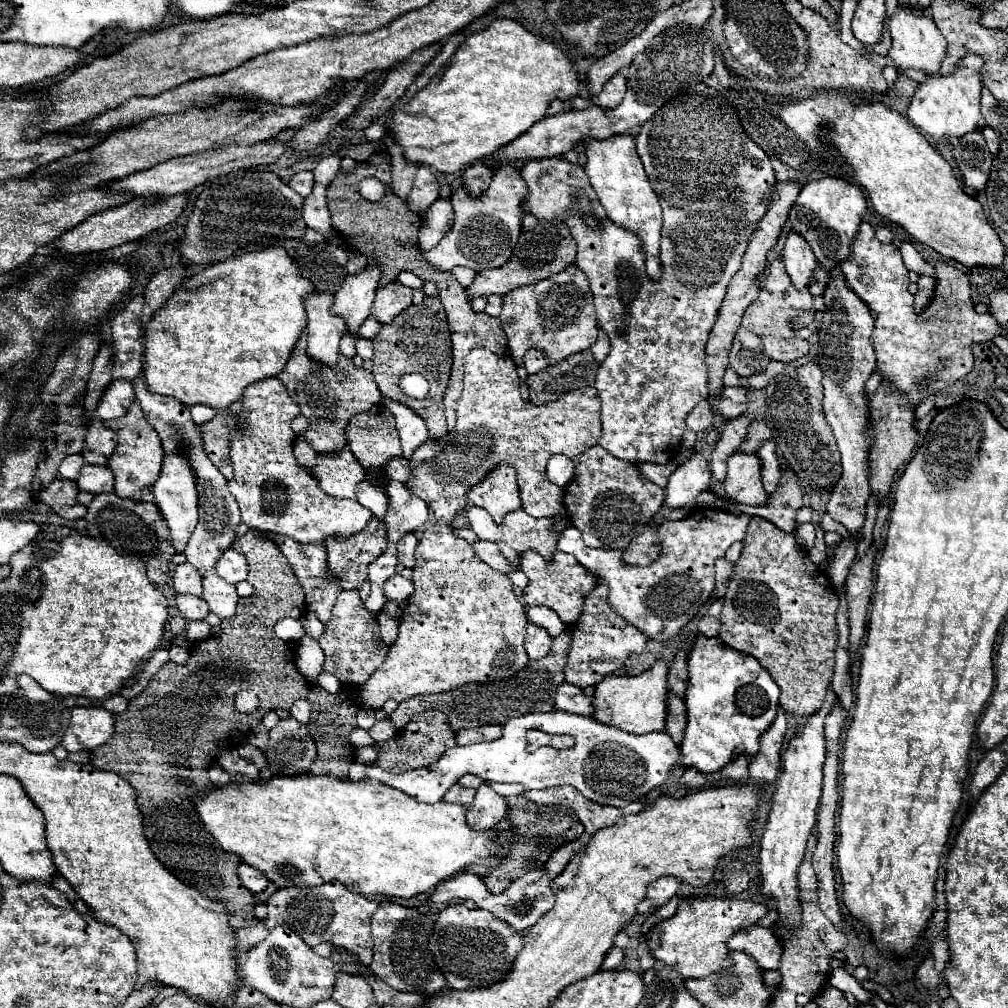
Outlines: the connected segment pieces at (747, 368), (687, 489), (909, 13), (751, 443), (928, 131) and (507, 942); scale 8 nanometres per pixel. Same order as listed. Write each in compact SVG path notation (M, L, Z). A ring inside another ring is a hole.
M743 326L737 330L733 338L733 346L729 352L729 364L735 368L739 376L753 376L765 372L771 358L767 358L763 350L763 342L757 334L751 334L749 330L743 330Z
M693 452L669 478L669 484L665 488L665 508L679 508L689 510L693 502L697 502L697 496L701 490L709 488L711 470L709 462L703 454Z
M899 4L897 10L891 14L889 18L889 32L891 32L891 40L893 46L887 54L887 58L891 58L895 62L897 68L917 68L923 72L939 72L941 62L945 58L945 38L943 34L937 30L935 22L919 12L913 12L909 6Z
M753 420L749 436L747 436L747 442L743 444L741 450L745 450L745 452L757 452L757 448L761 448L761 444L767 442L767 440L771 440L771 438L773 436L771 436L771 430L765 424L765 420Z
M969 52L953 74L929 74L925 82L917 86L917 92L907 108L907 118L931 140L943 140L947 136L963 136L973 130L985 128L985 118L981 116L981 68L983 58Z
M463 904L447 906L439 912L433 934L429 940L429 950L439 972L445 976L449 988L465 990L473 986L487 986L503 980L513 966L523 940L519 932L509 930L505 922L499 922L487 910L469 910Z

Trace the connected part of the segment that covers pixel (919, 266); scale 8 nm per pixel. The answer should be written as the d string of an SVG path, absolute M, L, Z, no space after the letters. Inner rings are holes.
M903 242L899 250L901 250L901 256L903 256L903 262L905 262L907 270L917 272L917 274L927 274L927 276L935 278L935 268L921 258L921 254L915 250L915 246L911 242Z

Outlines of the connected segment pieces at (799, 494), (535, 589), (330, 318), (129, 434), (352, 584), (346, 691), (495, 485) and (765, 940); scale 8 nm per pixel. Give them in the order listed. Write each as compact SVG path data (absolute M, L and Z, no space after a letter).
M785 468L781 476L779 490L769 496L769 502L765 506L741 506L735 504L741 512L751 516L761 516L775 524L783 532L795 532L795 516L797 510L803 506L803 490L799 486L799 478Z
M527 552L521 558L521 570L529 578L529 586L523 592L525 604L551 608L553 612L559 614L559 618L565 626L571 626L579 620L587 592L591 592L597 586L597 576L591 574L587 568L583 568L575 556L569 556L565 552L555 552L553 562L543 562L543 558L539 558L539 554Z
M311 292L305 296L307 310L307 354L323 364L335 364L339 340L347 326L343 318L331 314L333 292Z
M137 400L131 404L129 412L123 418L117 418L115 422L105 422L105 424L111 430L115 430L115 434L119 436L117 450L111 456L111 462L107 464L111 468L111 472L115 474L115 494L119 494L121 498L129 498L133 502L143 502L141 490L153 486L161 472L161 462L163 462L161 440L159 440L155 428L151 424L147 424L145 414Z
M377 516L371 518L365 530L349 536L349 538L325 538L327 548L327 568L333 578L339 580L343 590L357 590L367 580L367 566L387 550L387 526Z
M311 686L309 690L309 704L311 704L311 722L309 732L317 744L317 758L311 766L313 774L327 774L327 776L335 776L341 780L347 780L349 774L349 766L355 762L355 748L349 744L349 734L353 728L357 728L355 722L355 714L361 708L359 706L359 688L355 686L343 686L339 694L329 694L319 686Z
M497 466L479 486L469 492L469 504L487 510L495 524L501 524L505 514L521 508L517 474L513 466Z
M757 924L751 928L743 928L735 936L731 936L727 946L729 950L743 950L753 956L763 970L777 970L783 954L781 940L775 936L775 932Z

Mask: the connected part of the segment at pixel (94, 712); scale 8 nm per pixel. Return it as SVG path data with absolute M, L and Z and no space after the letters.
M75 706L71 710L71 722L61 744L67 748L67 752L93 750L105 744L113 732L115 726L111 712L107 712L105 708Z

